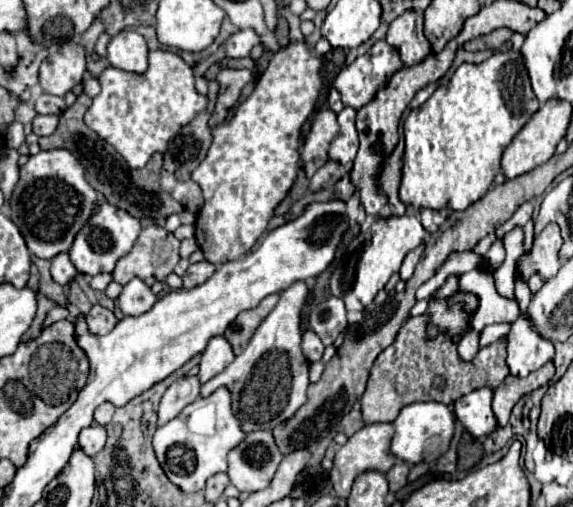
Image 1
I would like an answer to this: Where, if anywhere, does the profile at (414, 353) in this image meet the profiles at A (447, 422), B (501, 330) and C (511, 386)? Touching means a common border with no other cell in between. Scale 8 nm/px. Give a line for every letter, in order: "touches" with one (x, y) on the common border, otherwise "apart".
A: touches (419, 401)
B: touches (493, 342)
C: touches (502, 381)

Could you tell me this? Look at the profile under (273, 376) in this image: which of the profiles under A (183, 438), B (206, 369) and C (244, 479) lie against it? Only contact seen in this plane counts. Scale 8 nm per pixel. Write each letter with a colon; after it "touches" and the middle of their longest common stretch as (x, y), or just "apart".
A: touches (231, 404)
B: touches (219, 372)
C: touches (259, 429)

